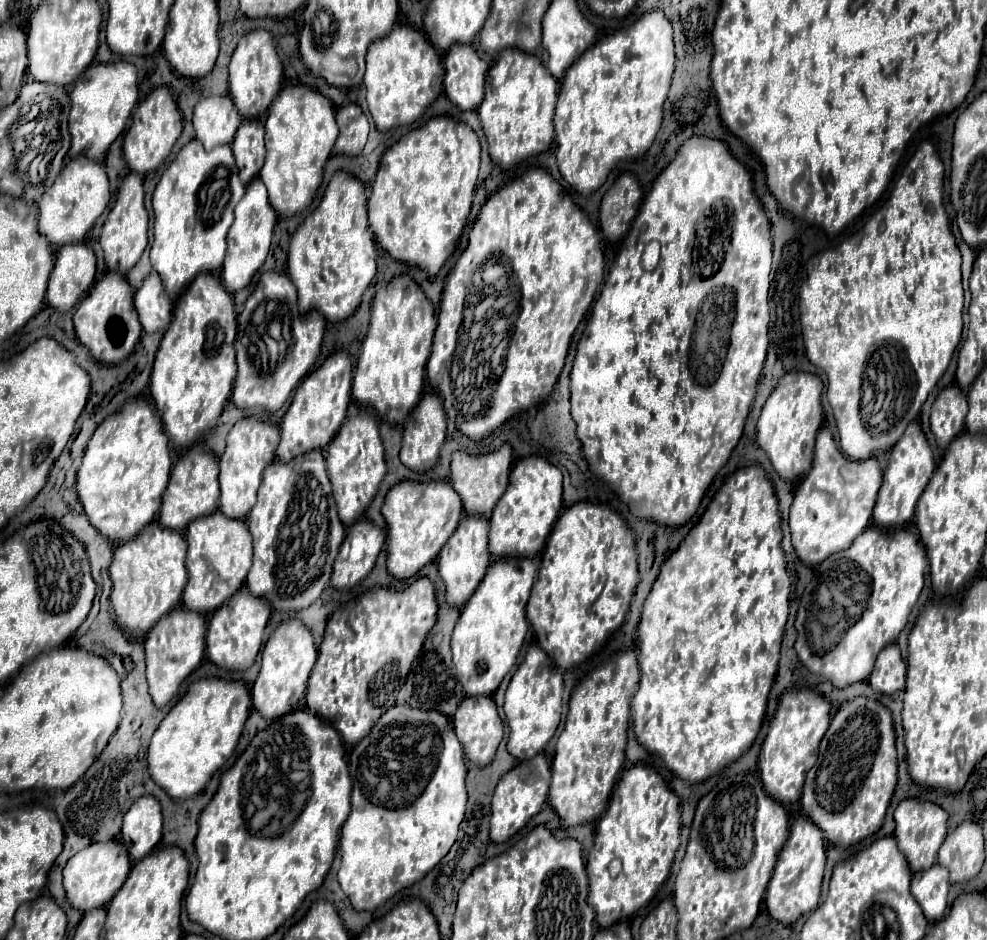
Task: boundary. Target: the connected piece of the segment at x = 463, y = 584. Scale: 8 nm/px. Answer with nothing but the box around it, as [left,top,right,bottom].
[437,516,491,608]

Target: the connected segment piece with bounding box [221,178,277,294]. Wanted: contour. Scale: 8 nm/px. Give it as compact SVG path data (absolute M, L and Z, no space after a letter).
M255 178L255 182L251 182L251 186L247 186L243 200L237 204L235 220L227 234L227 256L225 256L223 274L221 274L221 280L223 280L223 286L227 288L227 292L235 294L251 284L255 272L263 266L263 262L267 258L275 222L277 222L277 214L267 200L267 188L263 186L263 182L259 178Z

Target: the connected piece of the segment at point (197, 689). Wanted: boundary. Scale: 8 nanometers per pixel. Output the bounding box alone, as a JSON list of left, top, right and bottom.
[149,680,251,800]

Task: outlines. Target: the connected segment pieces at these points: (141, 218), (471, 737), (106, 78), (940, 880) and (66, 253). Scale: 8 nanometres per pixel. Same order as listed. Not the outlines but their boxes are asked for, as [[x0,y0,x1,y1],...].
[[99,172,149,276],[453,696,503,766],[69,62,139,160],[911,864,949,922],[45,244,95,312]]

